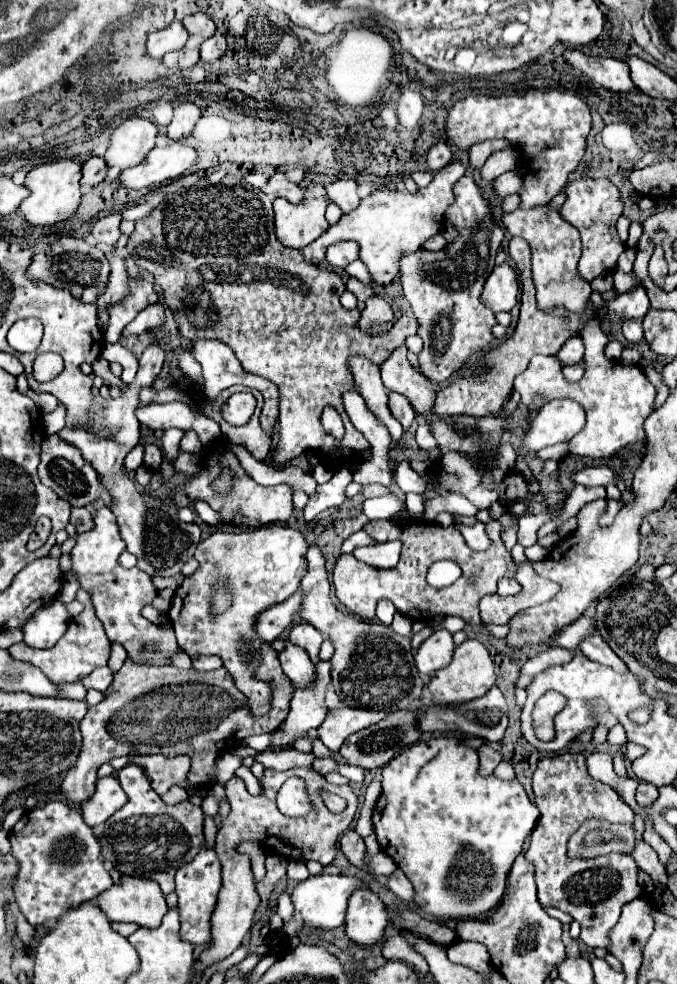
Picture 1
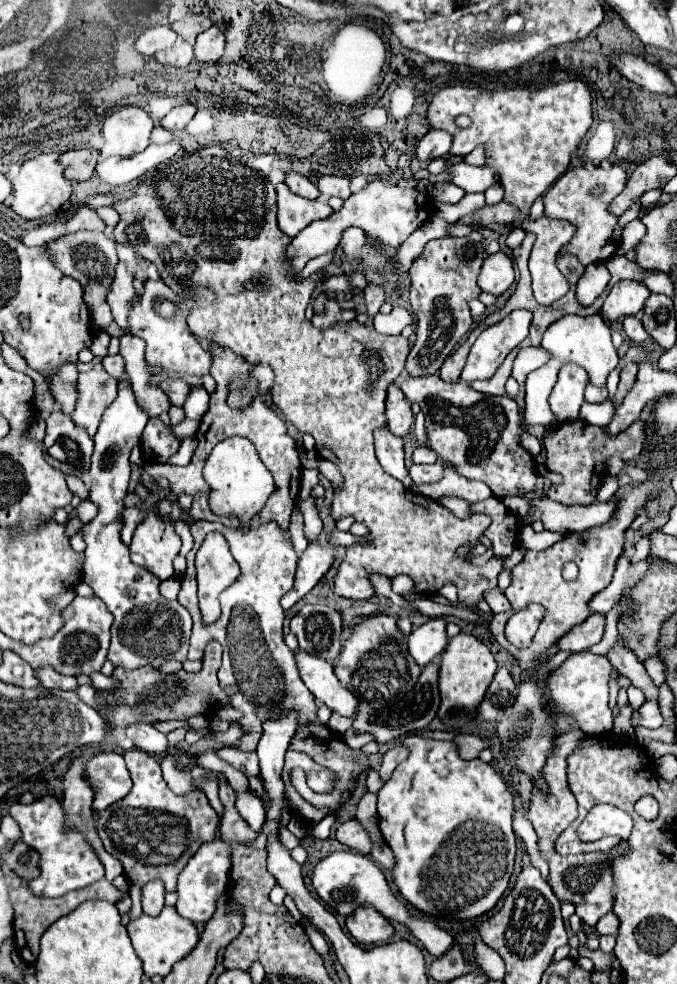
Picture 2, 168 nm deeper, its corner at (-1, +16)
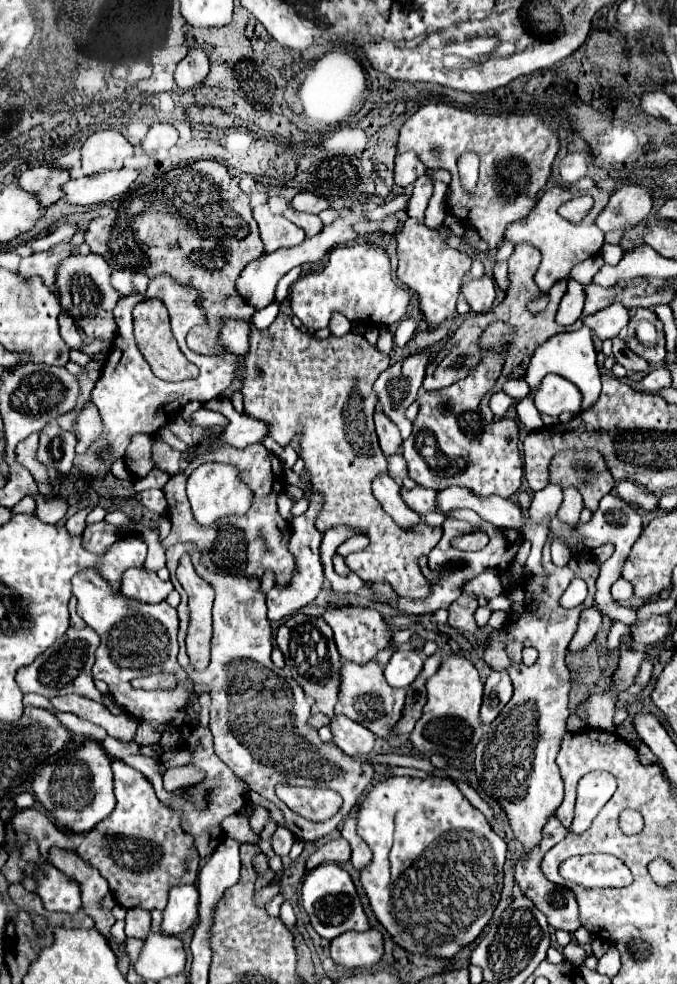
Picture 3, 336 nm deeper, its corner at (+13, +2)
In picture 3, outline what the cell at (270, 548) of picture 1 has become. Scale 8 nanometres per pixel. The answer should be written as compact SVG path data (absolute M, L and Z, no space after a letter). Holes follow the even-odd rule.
M177 544L167 550L167 568L171 572L171 582L175 590L181 594L181 604L177 606L179 612L179 662L181 666L189 672L191 680L195 682L195 692L211 694L211 720L209 728L215 740L215 752L217 756L241 778L247 782L247 786L253 792L259 792L267 800L275 802L279 810L285 814L285 820L289 824L289 830L295 834L295 838L305 840L305 842L315 842L323 836L327 836L331 830L337 828L337 824L351 812L351 808L357 804L359 796L363 790L371 784L375 770L371 762L365 760L355 760L343 754L335 744L323 742L317 734L317 728L309 726L309 716L311 716L311 704L305 700L305 694L301 686L291 678L291 674L283 674L281 668L277 668L271 662L271 626L267 620L267 606L265 606L265 596L259 592L259 580L257 578L245 578L245 576L229 576L229 574L215 574L209 572L205 566L201 566L201 578L209 582L215 588L215 604L212 607L212 638L211 638L211 662L203 672L197 672L189 656L185 652L185 636L187 636L187 624L189 624L189 610L187 610L187 594L181 588L179 580L175 578L175 570L179 564L179 558L183 554L189 554L191 560L199 560L199 550L191 544ZM277 784L295 784L295 786L309 786L309 788L331 788L337 790L343 798L341 810L327 822L313 824L293 810L289 810L277 796L275 796L275 786Z

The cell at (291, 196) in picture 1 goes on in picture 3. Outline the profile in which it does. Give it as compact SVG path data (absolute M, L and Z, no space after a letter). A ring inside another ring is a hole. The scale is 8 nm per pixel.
M287 208L285 218L287 218L287 220L291 220L293 224L297 224L299 228L303 228L303 230L305 230L305 234L307 234L307 238L311 238L311 236L319 234L319 232L321 232L321 228L323 228L323 222L321 222L321 218L319 218L319 216L305 214L305 212L293 212L293 208Z

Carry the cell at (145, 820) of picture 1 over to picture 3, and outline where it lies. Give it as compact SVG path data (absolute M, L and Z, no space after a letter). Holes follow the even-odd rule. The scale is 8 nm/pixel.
M117 758L111 760L111 768L117 806L109 818L85 834L77 854L99 870L109 882L117 904L123 908L163 910L173 886L193 884L197 880L197 850L193 850L189 834L179 828L181 814L159 802L151 782L139 770L133 770Z

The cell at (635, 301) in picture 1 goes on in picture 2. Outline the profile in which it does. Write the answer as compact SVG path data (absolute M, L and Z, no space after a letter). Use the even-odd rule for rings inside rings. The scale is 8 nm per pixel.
M623 280L611 288L601 308L601 316L607 320L619 320L623 316L631 316L641 312L645 300L649 298L649 288L643 282Z

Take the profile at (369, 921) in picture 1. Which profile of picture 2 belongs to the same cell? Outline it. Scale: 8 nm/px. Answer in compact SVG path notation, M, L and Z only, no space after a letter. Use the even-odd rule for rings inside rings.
M363 904L347 916L347 930L361 944L387 942L393 934L391 922L371 904Z

